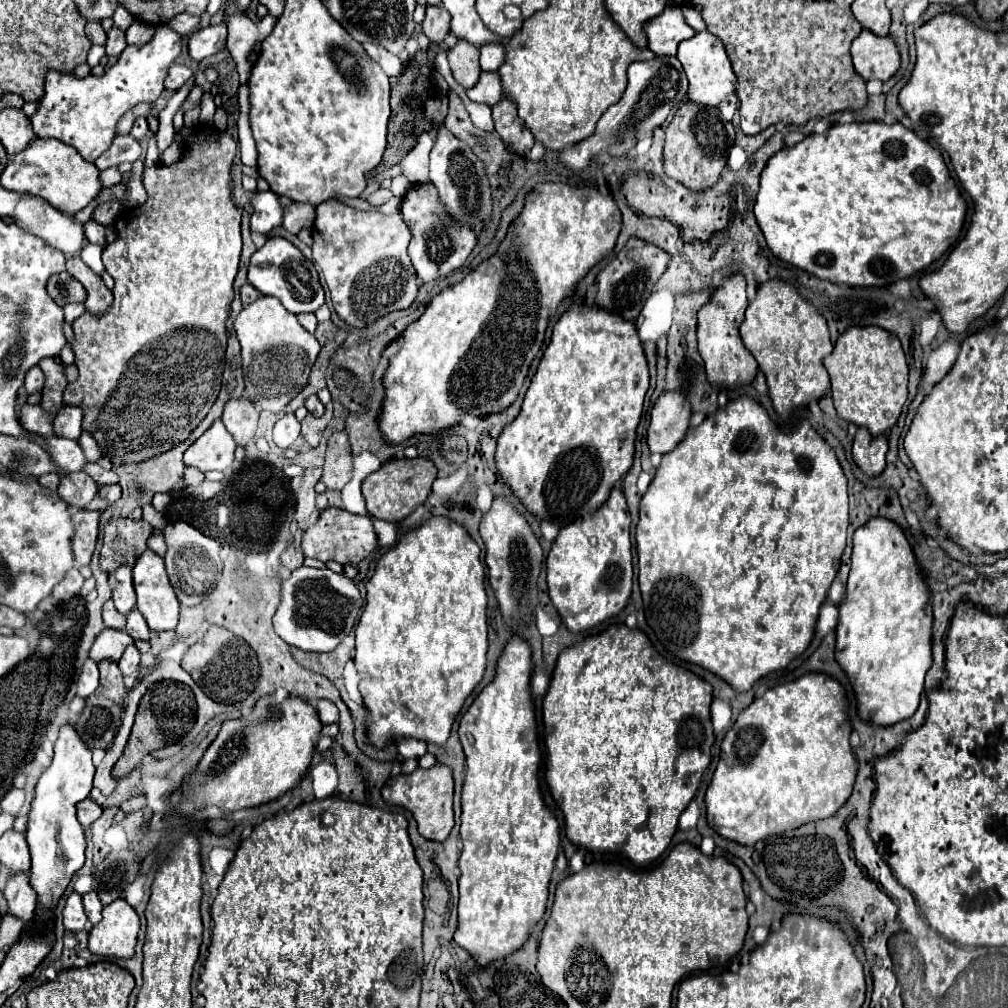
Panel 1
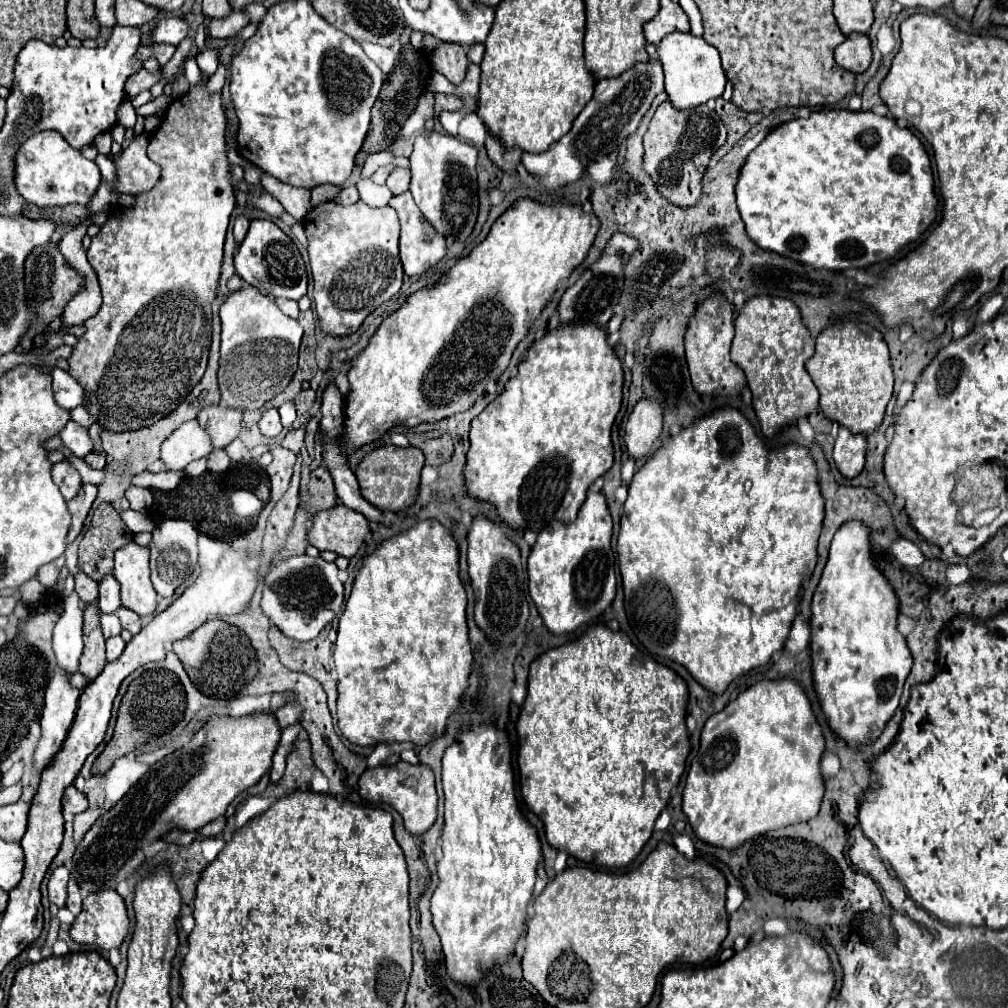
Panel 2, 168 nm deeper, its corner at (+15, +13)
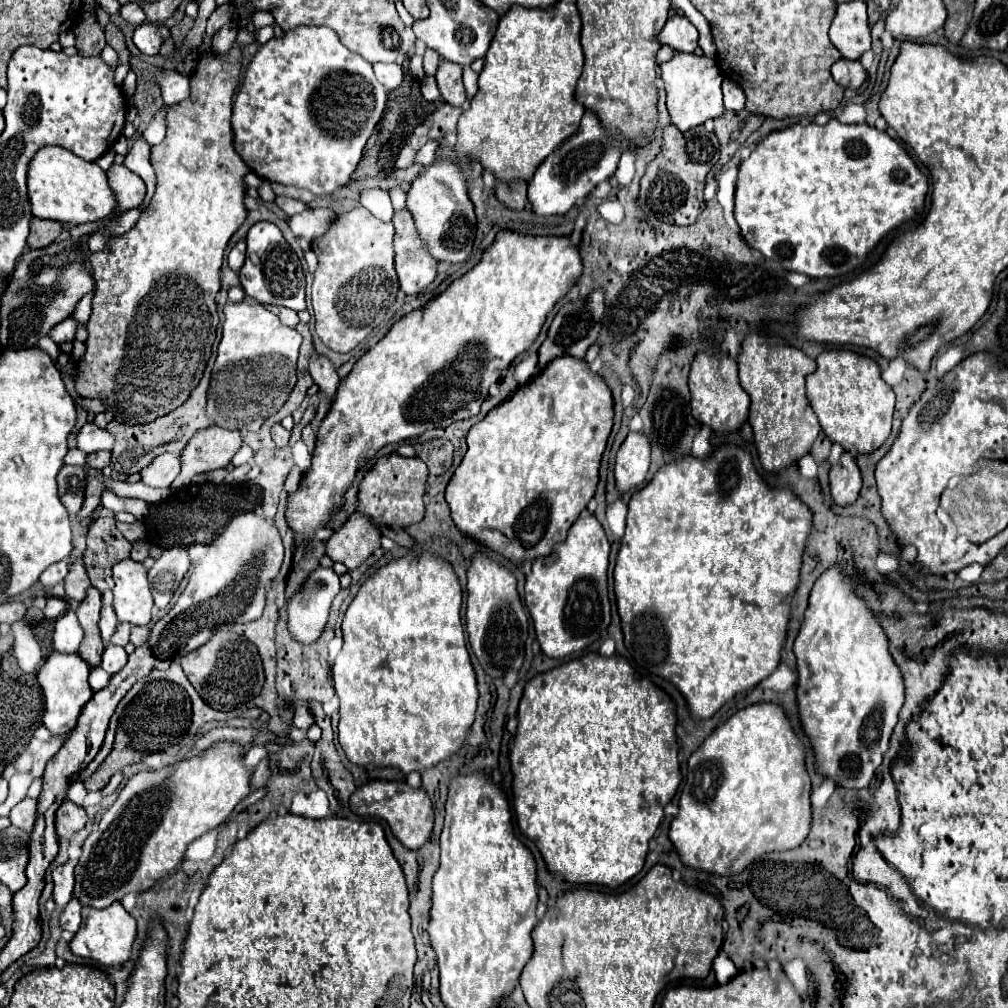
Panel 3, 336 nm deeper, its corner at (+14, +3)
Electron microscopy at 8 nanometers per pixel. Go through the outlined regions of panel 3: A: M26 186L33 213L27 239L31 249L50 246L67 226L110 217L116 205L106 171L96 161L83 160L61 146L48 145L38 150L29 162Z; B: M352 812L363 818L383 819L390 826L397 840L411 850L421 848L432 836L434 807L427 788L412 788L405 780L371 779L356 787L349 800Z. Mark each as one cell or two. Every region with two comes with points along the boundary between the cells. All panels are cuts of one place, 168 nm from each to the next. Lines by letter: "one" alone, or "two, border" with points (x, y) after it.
A: two, border (33, 217), (60, 221), (66, 226)
B: one

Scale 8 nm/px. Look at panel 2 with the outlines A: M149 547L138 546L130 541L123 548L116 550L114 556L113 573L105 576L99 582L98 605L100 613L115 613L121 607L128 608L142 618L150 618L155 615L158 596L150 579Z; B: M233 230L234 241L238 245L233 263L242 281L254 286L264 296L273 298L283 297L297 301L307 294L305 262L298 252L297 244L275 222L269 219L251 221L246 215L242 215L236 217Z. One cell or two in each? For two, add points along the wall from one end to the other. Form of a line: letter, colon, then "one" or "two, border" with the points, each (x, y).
A: two, border (113, 573), (112, 575), (119, 586), (121, 606)
B: two, border (251, 221), (248, 224), (248, 229), (243, 239), (238, 245)

